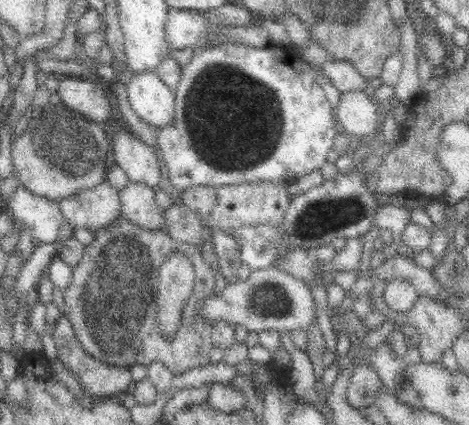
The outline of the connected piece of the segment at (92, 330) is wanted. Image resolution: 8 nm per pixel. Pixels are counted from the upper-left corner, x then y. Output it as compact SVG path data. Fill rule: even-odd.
M122 216L115 217L109 227L99 227L92 233L93 241L84 246L81 261L71 270L62 308L83 349L114 366L161 362L175 376L209 364L212 323L202 317L200 310L212 295L215 271L203 260L202 253L173 242L163 230L133 226ZM177 253L183 253L191 263L194 284L183 324L172 341L165 341L157 327L158 277L165 260Z

